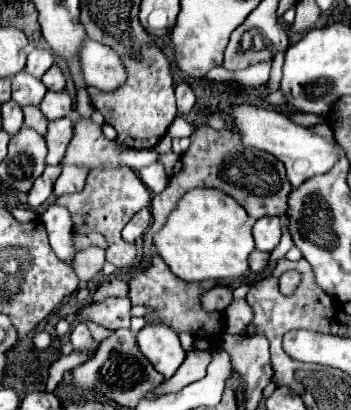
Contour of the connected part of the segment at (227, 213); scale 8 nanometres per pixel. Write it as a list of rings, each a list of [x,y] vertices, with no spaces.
[[[196,188],[182,196],[166,226],[154,236],[154,246],[170,270],[186,282],[240,278],[250,270],[248,256],[254,250],[254,222],[256,220],[224,192]]]

